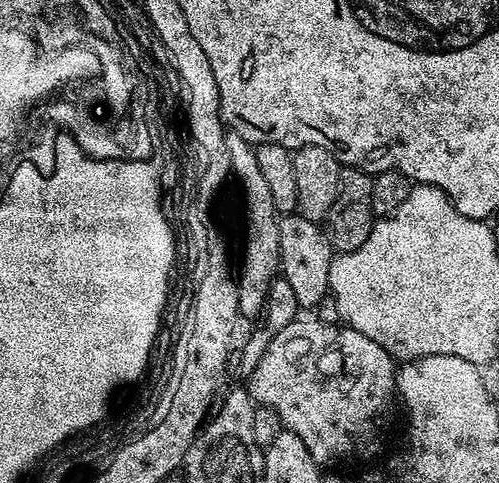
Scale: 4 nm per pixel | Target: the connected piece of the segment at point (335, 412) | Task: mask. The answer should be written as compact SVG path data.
M296 318L289 325L284 326L271 338L270 345L267 346L266 353L263 354L263 358L260 359L258 366L254 368L253 372L248 373L247 380L249 380L249 384L247 383L247 391L250 398L252 398L252 400L258 405L267 408L273 408L277 414L277 417L281 419L282 425L284 425L288 431L299 434L299 438L303 438L303 446L307 446L307 450L311 454L313 461L318 464L318 466L326 466L325 464L331 463L332 460L341 460L344 458L344 456L349 456L352 454L352 452L357 452L360 450L360 448L367 447L368 444L376 438L377 431L379 431L381 428L381 419L388 414L389 407L392 406L393 400L395 404L395 397L397 396L397 369L398 365L395 363L395 357L392 356L387 350L383 350L383 346L379 346L379 342L371 342L371 338L367 338L367 334L359 334L359 330L355 330L354 328L348 326L342 326L340 323L325 324L319 318L313 318L313 320L303 320L303 318Z

